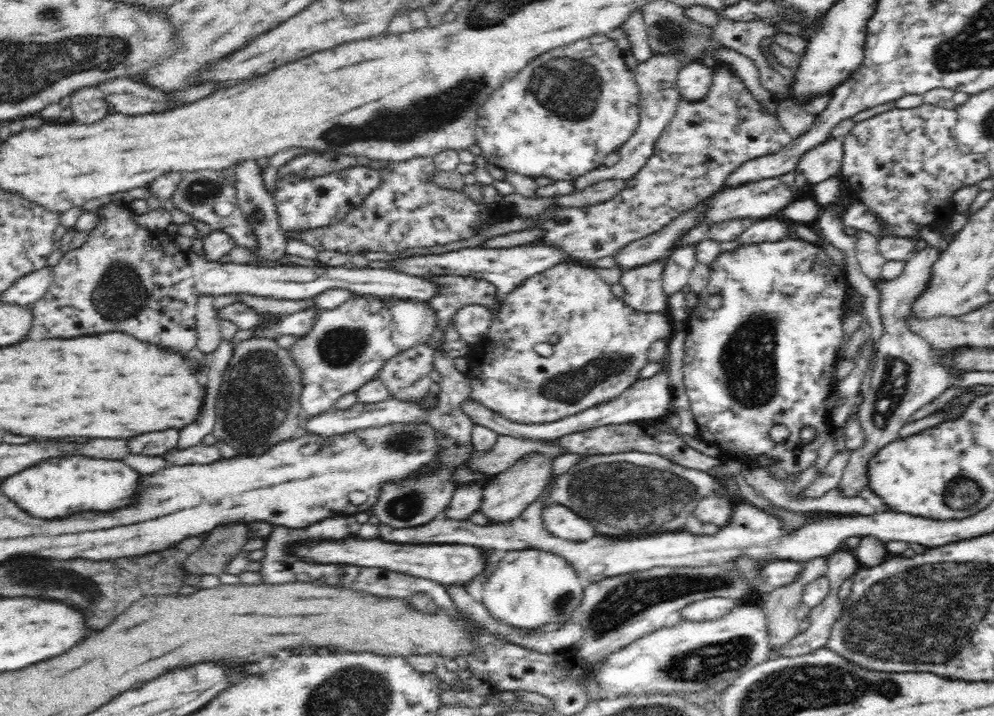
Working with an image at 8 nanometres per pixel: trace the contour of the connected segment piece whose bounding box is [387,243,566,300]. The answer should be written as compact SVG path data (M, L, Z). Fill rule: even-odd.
M530 243L510 248L468 247L438 254L411 255L389 260L387 268L400 274L428 279L430 276L471 276L485 280L496 287L496 296L503 300L514 292L524 280L532 278L561 262L566 256L561 248L553 248L549 244Z

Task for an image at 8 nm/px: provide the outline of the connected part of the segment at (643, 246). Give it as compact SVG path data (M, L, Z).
M715 194L701 200L686 212L681 212L680 216L674 218L659 232L636 240L636 242L630 242L626 248L618 250L614 259L621 265L620 268L626 270L648 266L648 264L662 262L662 260L667 261L678 246L678 242L702 224Z

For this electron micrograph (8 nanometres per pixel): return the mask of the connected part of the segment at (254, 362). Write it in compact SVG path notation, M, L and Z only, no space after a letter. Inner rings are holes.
M252 337L235 341L232 356L222 376L220 398L216 406L216 426L212 436L218 442L224 442L234 448L238 456L262 456L262 452L266 452L266 448L274 448L276 442L290 440L290 436L298 436L298 432L302 432L302 428L298 428L298 424L302 422L300 412L303 412L299 401L302 392L301 376L294 358L291 358L290 350L280 347L276 339Z

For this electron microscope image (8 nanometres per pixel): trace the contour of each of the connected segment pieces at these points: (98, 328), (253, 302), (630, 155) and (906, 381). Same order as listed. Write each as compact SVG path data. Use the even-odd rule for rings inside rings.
M111 202L98 213L102 222L91 232L91 238L80 248L65 252L54 266L54 282L44 298L32 305L34 328L30 338L78 338L106 332L122 332L142 342L158 344L190 358L198 344L196 312L202 294L194 288L194 273L185 252L173 243L173 236L166 230L150 231L133 221L134 212L129 207L120 208Z
M220 294L214 299L214 309L223 308L234 303L242 303L258 314L287 317L303 308L311 307L307 301L313 302L313 299L286 300L273 296L264 298L264 296L254 294Z
M658 54L650 56L646 62L638 65L635 72L635 81L639 88L639 120L640 124L636 128L634 135L630 137L618 150L620 162L612 167L600 166L595 170L587 172L577 177L569 184L572 192L582 192L590 186L594 186L600 180L624 179L630 180L638 171L640 171L646 162L654 154L654 144L656 140L662 137L665 129L670 125L680 105L681 95L677 85L678 71L680 64L685 64L685 56L677 54Z
M930 245L920 249L908 261L905 261L904 272L894 280L878 279L880 291L879 313L883 333L877 343L878 352L874 358L874 365L870 388L863 401L859 404L857 420L865 434L865 443L855 449L850 456L848 466L844 468L844 475L838 484L838 490L843 488L842 495L854 497L867 486L867 462L878 449L899 438L898 432L909 423L912 414L920 408L930 404L948 388L954 388L962 377L955 376L944 369L939 362L939 356L934 355L933 348L924 337L917 335L908 327L912 301L927 285L932 265L941 255L939 249Z

